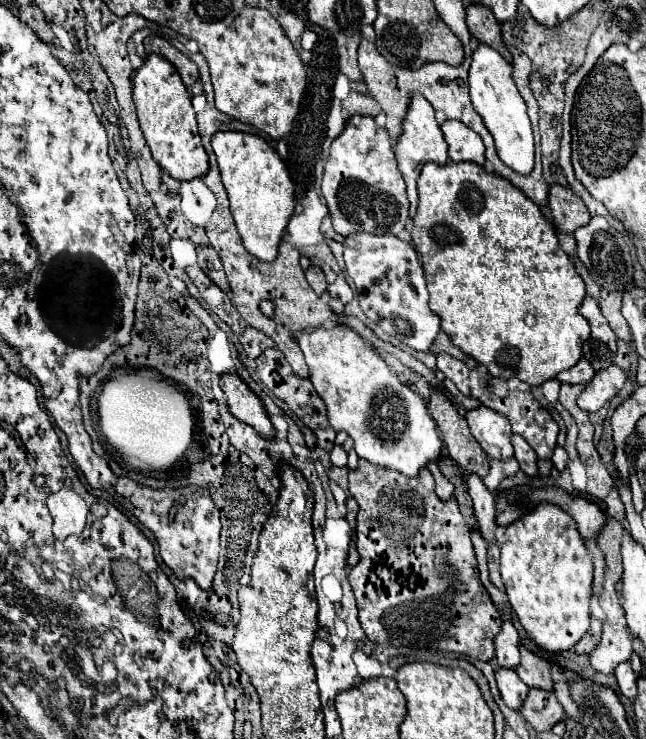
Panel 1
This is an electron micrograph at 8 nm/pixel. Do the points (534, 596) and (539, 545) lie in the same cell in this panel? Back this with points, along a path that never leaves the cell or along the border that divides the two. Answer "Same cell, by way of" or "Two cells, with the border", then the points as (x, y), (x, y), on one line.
Same cell, by way of (533, 571)

